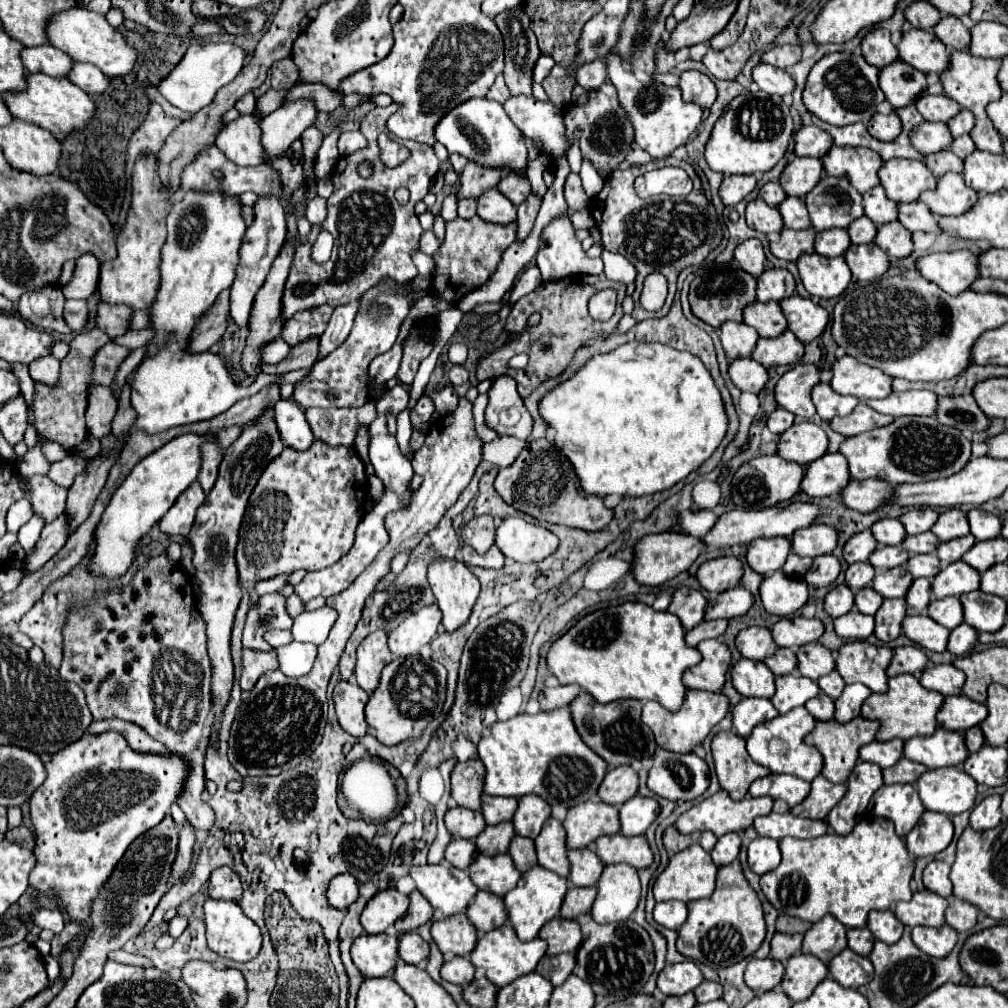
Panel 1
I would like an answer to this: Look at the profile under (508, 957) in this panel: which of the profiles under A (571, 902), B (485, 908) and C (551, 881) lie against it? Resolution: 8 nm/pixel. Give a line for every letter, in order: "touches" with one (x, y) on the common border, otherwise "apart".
A: apart
B: touches (493, 929)
C: touches (519, 937)

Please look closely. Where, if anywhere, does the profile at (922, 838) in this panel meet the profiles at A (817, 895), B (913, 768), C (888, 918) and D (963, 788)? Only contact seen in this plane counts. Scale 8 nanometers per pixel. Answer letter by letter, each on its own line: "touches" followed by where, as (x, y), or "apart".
A: touches (905, 846)
B: apart
C: apart
D: touches (938, 812)

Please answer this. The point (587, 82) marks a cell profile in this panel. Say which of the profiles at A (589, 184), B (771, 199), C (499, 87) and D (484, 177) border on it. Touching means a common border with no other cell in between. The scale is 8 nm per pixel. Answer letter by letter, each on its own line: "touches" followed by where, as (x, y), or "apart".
A: apart
B: apart
C: apart
D: apart

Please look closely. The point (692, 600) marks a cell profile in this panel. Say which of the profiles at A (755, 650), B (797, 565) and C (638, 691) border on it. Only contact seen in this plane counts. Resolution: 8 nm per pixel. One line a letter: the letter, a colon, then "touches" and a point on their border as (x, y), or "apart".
A: apart
B: apart
C: touches (678, 618)

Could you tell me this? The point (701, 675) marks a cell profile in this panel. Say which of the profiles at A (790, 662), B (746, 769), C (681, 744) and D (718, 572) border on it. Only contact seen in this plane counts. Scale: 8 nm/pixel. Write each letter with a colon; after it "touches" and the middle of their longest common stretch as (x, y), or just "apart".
A: apart
B: apart
C: touches (704, 690)
D: apart

